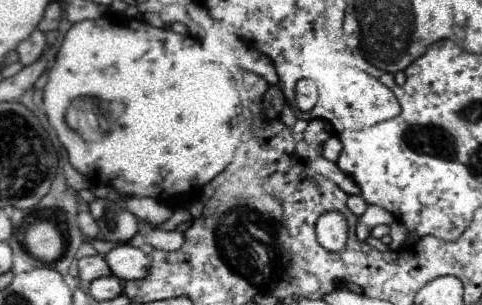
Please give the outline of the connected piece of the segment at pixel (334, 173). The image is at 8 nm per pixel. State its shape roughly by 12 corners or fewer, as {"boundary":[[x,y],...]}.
{"boundary":[[316,156],[314,170],[336,182],[344,192],[358,194],[354,180],[334,162]]}

